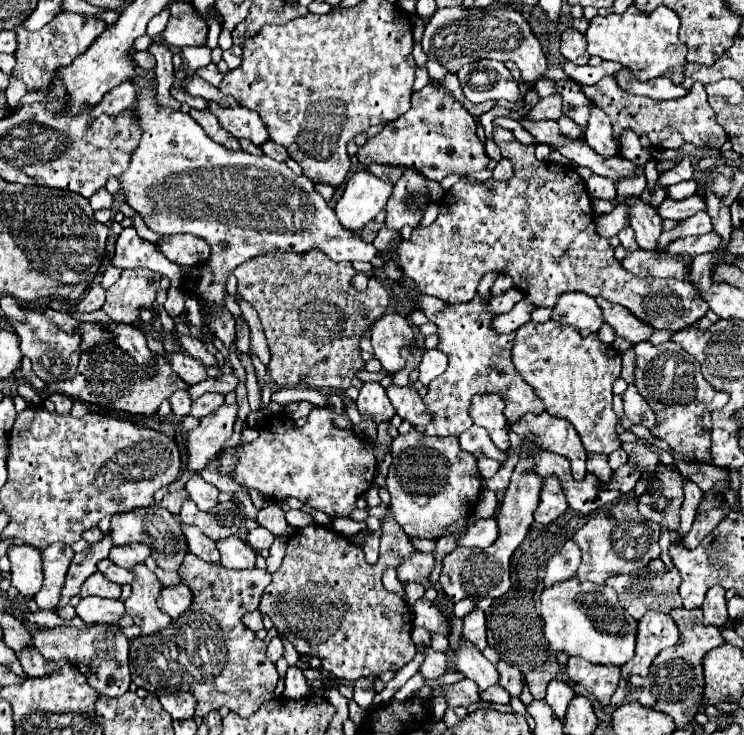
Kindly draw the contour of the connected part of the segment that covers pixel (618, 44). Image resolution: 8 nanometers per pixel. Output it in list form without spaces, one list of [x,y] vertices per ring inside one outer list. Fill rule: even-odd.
[[[628,6],[622,14],[596,16],[590,20],[586,30],[586,52],[596,54],[602,60],[612,60],[634,70],[638,80],[652,80],[656,76],[668,76],[674,84],[682,84],[682,66],[686,64],[686,46],[678,40],[678,16],[666,8],[658,6],[652,14],[644,14],[634,6]]]

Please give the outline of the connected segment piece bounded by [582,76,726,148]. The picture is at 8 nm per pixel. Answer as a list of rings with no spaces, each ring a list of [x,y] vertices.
[[[606,76],[606,80],[600,80],[594,86],[584,86],[582,90],[610,116],[616,136],[620,136],[624,128],[632,128],[636,134],[648,134],[654,148],[680,148],[684,142],[720,148],[726,142],[726,132],[722,132],[722,126],[716,122],[714,110],[706,98],[706,90],[698,82],[694,82],[690,92],[678,100],[650,100],[644,96],[632,96],[620,90],[612,76]]]

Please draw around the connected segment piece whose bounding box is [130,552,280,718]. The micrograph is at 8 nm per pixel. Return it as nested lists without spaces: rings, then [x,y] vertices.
[[[192,552],[186,554],[178,572],[192,590],[194,602],[168,630],[142,636],[130,644],[132,682],[158,696],[174,690],[192,692],[198,700],[198,716],[226,706],[248,718],[272,698],[280,678],[276,666],[266,658],[266,644],[242,624],[242,616],[258,608],[272,574],[268,570],[226,570],[198,560]]]

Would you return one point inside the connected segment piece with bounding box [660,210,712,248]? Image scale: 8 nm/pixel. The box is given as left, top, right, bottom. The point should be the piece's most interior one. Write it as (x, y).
(700, 224)

